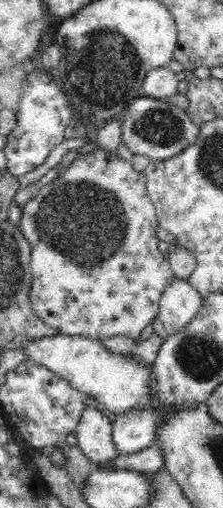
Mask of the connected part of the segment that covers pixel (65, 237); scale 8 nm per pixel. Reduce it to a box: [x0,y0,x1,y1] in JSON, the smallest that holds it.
[19,147,177,341]

